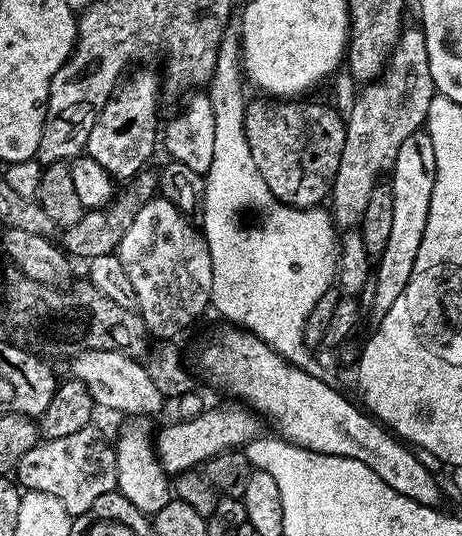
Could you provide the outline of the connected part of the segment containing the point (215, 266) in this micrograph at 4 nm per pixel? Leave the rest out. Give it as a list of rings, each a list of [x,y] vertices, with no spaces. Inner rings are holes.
[[[226,29],[221,37],[221,47],[217,49],[217,59],[215,60],[215,72],[213,79],[207,83],[207,93],[213,111],[215,112],[215,156],[211,160],[209,173],[204,175],[205,180],[205,200],[203,203],[203,215],[205,214],[205,230],[203,226],[203,237],[209,246],[211,252],[211,268],[213,269],[213,279],[211,280],[211,306],[215,311],[225,317],[226,323],[240,326],[250,330],[259,340],[263,340],[274,350],[276,354],[292,359],[293,355],[293,334],[300,335],[305,328],[307,316],[311,316],[311,308],[315,308],[316,302],[323,296],[330,287],[334,285],[335,275],[339,270],[339,234],[335,229],[335,223],[331,217],[330,211],[325,208],[310,208],[307,210],[298,210],[296,206],[287,206],[283,202],[278,202],[273,197],[273,193],[267,188],[259,168],[255,168],[255,160],[251,156],[251,148],[247,144],[245,135],[245,107],[247,98],[241,95],[241,82],[243,83],[243,67],[241,64],[241,51],[239,49],[239,34],[236,29]]]

